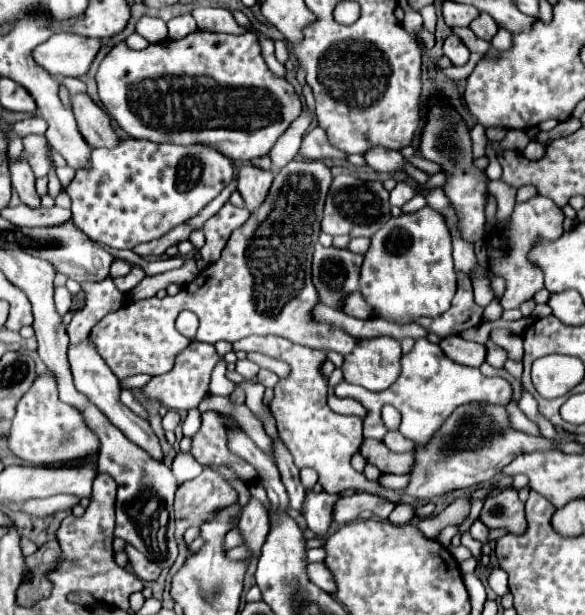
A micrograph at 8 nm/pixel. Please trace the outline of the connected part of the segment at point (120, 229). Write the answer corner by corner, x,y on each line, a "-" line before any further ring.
122,139
114,149
92,149
90,163
92,169
78,171
66,189
72,199
72,221
90,239
112,249
132,249
140,243
160,239
160,235
166,235
172,227
196,217
200,209
220,195
220,191
234,179
232,161
206,145
182,147
172,143
152,143
148,139

